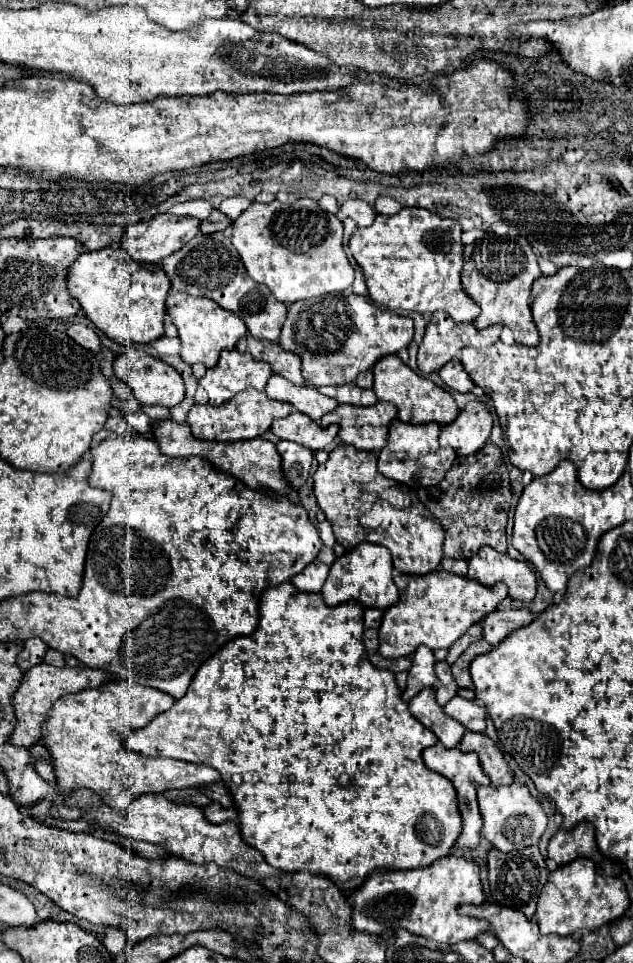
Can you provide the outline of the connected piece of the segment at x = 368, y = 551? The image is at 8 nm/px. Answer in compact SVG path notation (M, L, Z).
M362 543L354 547L354 551L346 551L342 557L334 561L330 567L328 579L322 587L322 597L328 607L336 607L338 603L358 599L364 607L388 609L398 603L398 587L392 581L392 557L390 551L382 545Z

